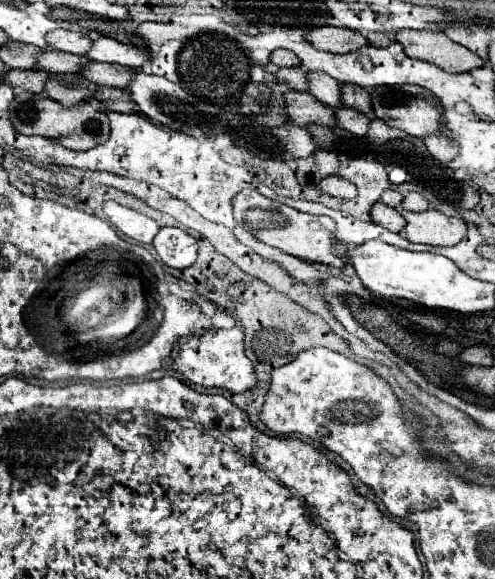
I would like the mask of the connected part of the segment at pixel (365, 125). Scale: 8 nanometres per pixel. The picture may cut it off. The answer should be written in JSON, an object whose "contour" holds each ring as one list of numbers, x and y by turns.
{"contour":[[342,107,342,109,336,111,336,119,338,119,338,125,342,129,346,129,352,135,358,135,358,137,364,137,370,129,370,117,356,113,356,109]]}

